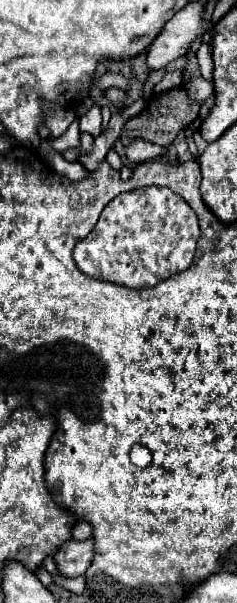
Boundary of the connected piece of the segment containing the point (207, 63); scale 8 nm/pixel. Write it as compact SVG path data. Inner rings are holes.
M203 43L201 49L197 51L197 61L199 61L201 75L211 81L213 79L213 59L211 59L211 47L207 43Z

